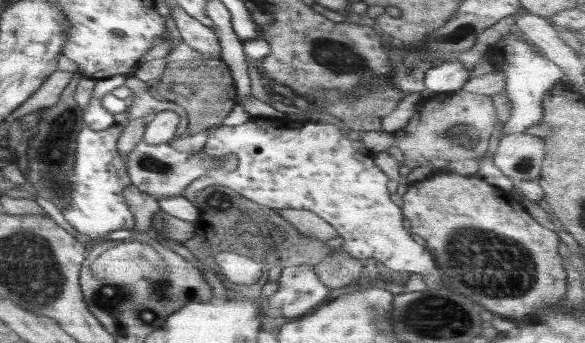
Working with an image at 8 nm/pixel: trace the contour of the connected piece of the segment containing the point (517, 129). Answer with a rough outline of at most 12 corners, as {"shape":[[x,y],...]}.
{"shape":[[513,33],[495,45],[512,110],[503,134],[544,117],[562,68]]}

